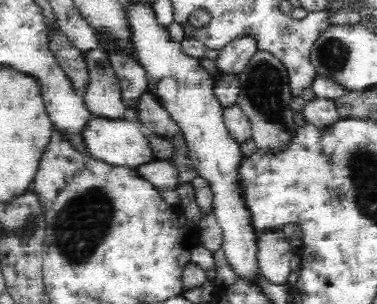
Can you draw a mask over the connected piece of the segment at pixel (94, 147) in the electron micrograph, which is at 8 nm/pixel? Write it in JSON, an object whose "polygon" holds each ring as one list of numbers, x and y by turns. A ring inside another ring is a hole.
{"polygon":[[92,116,82,136,85,145,87,145,88,153,94,158,109,162,111,165,140,168,156,160,153,146,149,142,149,134,137,121,130,117,124,116,113,119]]}

